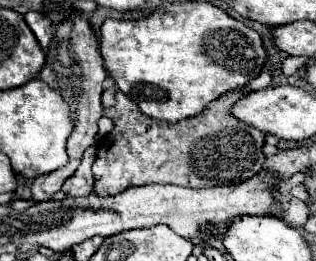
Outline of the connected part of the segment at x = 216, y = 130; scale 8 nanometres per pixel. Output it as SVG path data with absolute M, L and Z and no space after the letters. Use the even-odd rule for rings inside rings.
M117 90L117 104L105 114L113 118L115 128L97 144L97 158L93 162L95 192L115 196L131 186L143 184L175 184L189 188L203 188L215 184L243 182L263 170L265 134L253 126L237 120L231 110L247 92L227 92L203 114L185 118L175 124L145 116L139 106L121 90Z

